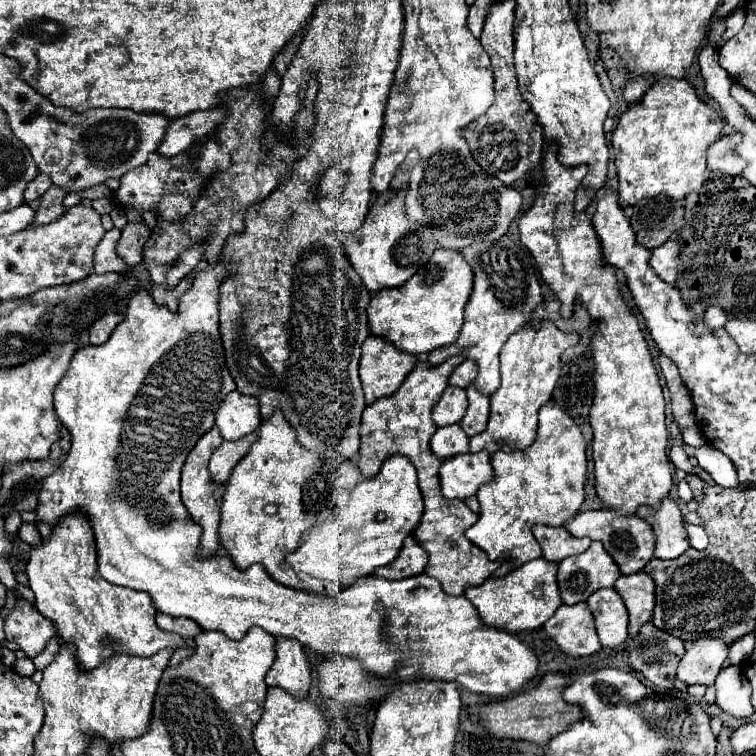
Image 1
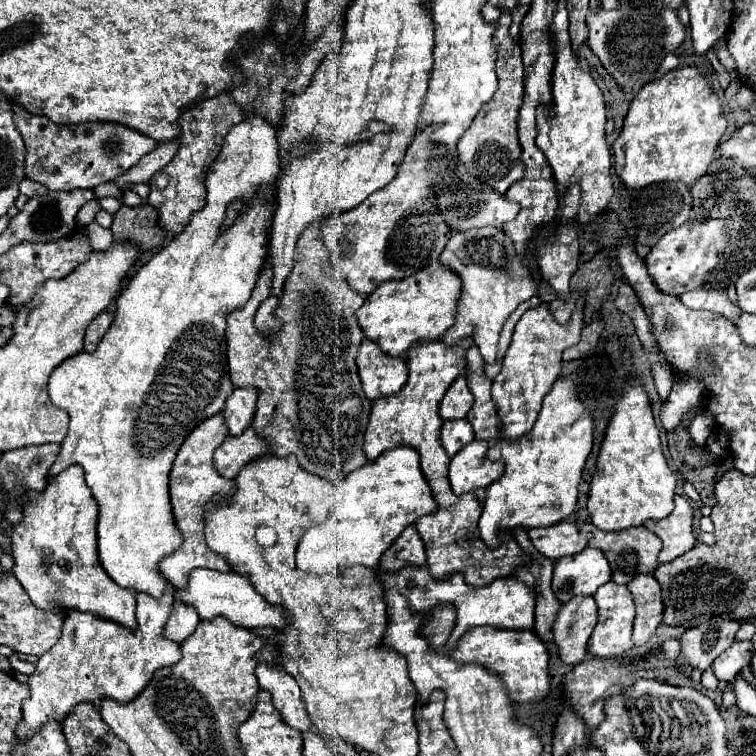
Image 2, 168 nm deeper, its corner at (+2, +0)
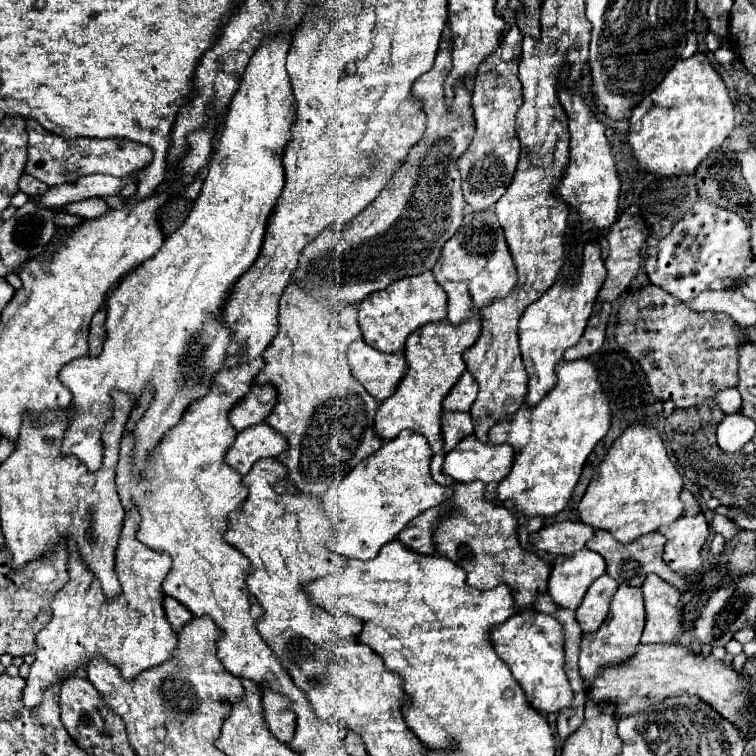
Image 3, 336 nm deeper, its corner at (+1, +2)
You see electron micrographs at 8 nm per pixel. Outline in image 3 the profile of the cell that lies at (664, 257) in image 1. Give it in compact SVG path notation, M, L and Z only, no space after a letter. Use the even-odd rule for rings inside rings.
M698 201L672 227L668 237L646 249L644 267L652 285L662 287L680 301L690 301L706 289L734 287L748 259L752 259L750 227L736 213L714 203Z

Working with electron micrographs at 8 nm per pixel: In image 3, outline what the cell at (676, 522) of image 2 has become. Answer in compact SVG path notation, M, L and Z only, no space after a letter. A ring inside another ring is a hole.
M682 491L680 499L684 513L672 525L658 529L668 539L662 559L676 573L692 573L702 569L700 549L708 537L708 523L690 491Z

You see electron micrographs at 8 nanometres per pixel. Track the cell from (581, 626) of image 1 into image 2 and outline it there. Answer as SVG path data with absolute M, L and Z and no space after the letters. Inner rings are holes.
M575 597L561 607L553 633L559 647L559 657L567 665L577 665L587 657L587 641L597 623L595 599Z

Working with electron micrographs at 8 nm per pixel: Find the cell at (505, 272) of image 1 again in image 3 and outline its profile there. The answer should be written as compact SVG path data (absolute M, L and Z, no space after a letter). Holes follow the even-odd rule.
M476 211L464 215L460 229L442 247L442 255L432 271L436 281L448 293L448 321L452 325L460 325L468 317L480 315L482 309L496 299L508 297L518 281L504 231L500 229L500 223L492 211Z

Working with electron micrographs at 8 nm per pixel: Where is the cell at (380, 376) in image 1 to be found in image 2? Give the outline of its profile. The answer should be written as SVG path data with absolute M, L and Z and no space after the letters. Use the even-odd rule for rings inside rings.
M363 339L357 353L357 369L367 399L395 395L407 383L407 363L401 357L385 355L377 343Z

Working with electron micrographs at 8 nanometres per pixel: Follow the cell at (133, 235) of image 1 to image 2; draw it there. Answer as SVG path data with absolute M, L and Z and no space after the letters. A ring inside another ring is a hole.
M149 203L139 207L123 205L113 215L111 231L115 239L133 241L141 251L147 251L163 245L167 239L167 231L159 231L155 223L159 223L159 215L155 215L155 209Z

